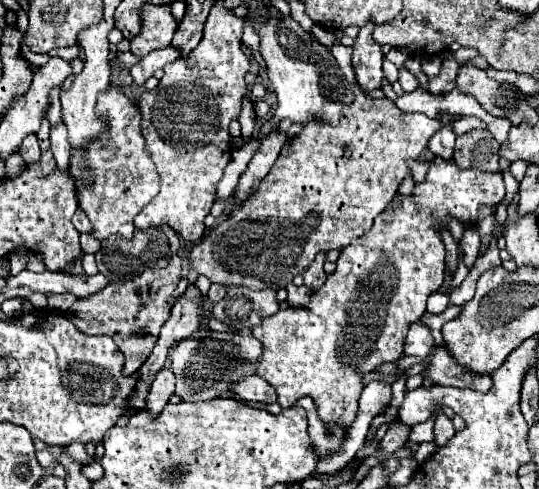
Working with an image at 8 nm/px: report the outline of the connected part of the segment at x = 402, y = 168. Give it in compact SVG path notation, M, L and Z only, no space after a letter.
M338 40L332 46L334 58L340 62L340 68L348 80L354 102L342 108L340 126L332 128L328 124L310 122L302 132L290 138L272 170L264 176L258 186L258 192L252 194L240 208L236 208L226 220L214 226L208 236L204 236L190 252L190 262L198 274L210 278L224 286L246 286L252 290L280 290L286 288L296 274L304 274L306 268L314 262L316 254L326 250L342 250L354 238L370 232L374 218L388 206L394 198L400 182L410 176L408 162L410 158L420 158L428 148L428 140L434 132L442 128L440 120L432 120L426 114L400 112L390 98L372 100L368 98L355 79L350 56L352 48L342 46Z

